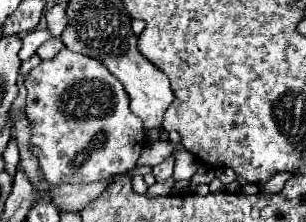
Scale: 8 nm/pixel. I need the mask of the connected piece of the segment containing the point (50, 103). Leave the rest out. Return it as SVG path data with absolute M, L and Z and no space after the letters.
M63 47L51 61L41 61L25 79L27 107L25 115L31 125L31 153L37 157L41 175L51 185L93 183L131 171L143 151L145 127L129 109L129 97L121 81L107 67L87 55Z

